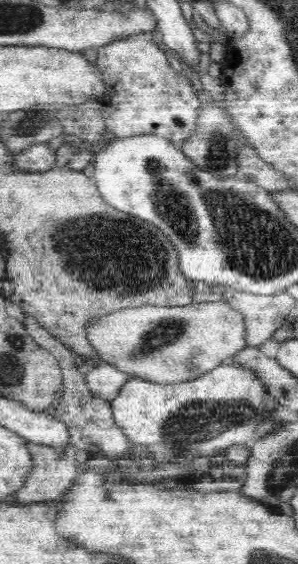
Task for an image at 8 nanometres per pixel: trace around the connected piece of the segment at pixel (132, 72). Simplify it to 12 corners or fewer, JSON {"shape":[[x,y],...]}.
{"shape":[[147,34],[99,48],[115,138],[178,148],[197,131],[193,79]]}

